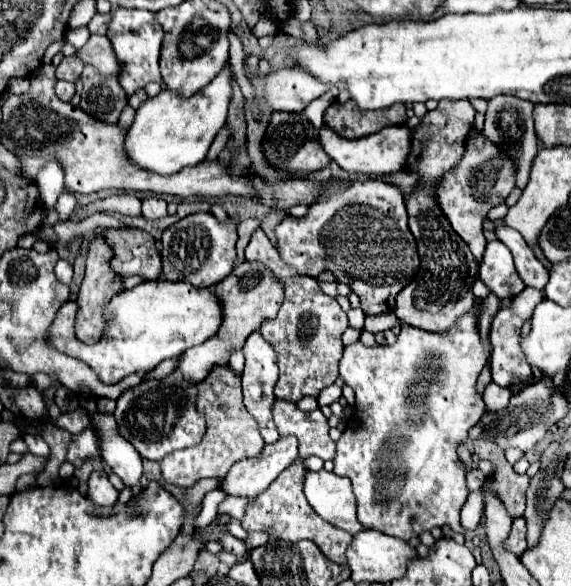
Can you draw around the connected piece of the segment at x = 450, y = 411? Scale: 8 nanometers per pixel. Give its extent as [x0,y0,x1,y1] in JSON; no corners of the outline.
[334,308,490,540]

